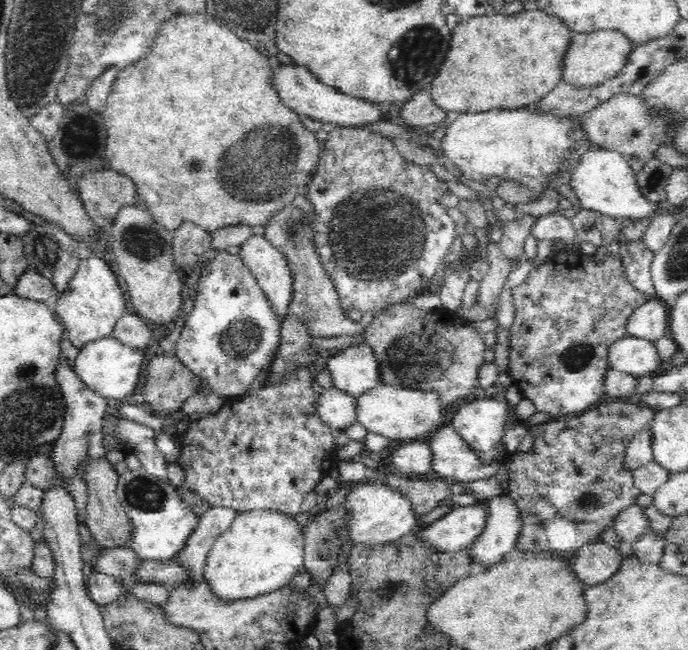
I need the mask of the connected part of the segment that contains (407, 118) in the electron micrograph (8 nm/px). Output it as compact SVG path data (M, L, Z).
M432 89L422 90L421 93L414 94L400 110L400 117L404 122L422 131L431 130L437 124L442 124L448 120L450 111L438 106L434 101Z

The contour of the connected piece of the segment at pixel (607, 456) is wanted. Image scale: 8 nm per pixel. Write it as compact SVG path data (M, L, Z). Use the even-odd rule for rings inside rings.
M612 399L572 420L550 420L532 430L534 446L528 454L508 454L504 467L514 469L508 493L518 501L524 515L524 532L518 549L554 550L572 560L582 546L600 541L604 530L614 527L618 516L636 504L642 489L634 479L635 470L626 465L626 452L632 437L646 425L649 412L641 405Z

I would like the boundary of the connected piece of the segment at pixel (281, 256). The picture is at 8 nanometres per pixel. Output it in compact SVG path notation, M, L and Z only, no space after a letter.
M266 233L248 238L238 250L240 250L240 254L246 259L246 263L250 265L250 268L256 274L262 291L271 298L275 310L280 315L286 316L290 306L293 304L297 290L297 275L290 255L280 245L276 245L276 243L266 237Z

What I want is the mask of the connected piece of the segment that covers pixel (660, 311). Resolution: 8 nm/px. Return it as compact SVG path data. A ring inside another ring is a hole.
M652 298L634 312L629 321L629 335L658 341L670 335L671 309L659 298Z

